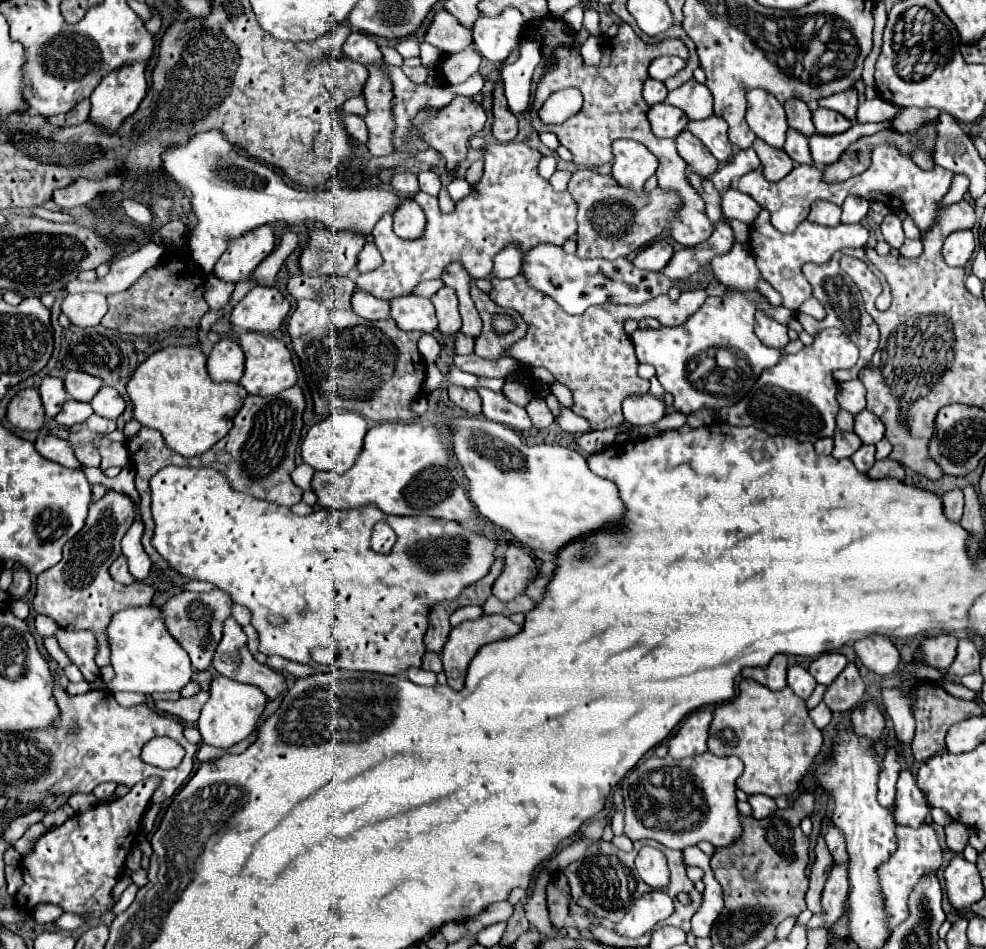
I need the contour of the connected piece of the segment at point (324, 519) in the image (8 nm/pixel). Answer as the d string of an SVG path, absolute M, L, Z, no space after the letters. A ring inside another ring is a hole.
M164 467L164 469L160 469L152 477L152 517L154 517L154 525L156 525L152 545L170 563L170 567L174 571L178 571L180 575L190 577L190 579L214 583L218 589L226 591L232 597L234 603L248 607L250 613L252 613L252 625L254 625L254 629L258 631L258 637L260 637L260 651L262 653L280 655L280 657L296 661L296 663L306 663L306 665L312 665L316 671L330 671L332 667L326 669L324 665L318 665L318 663L312 661L310 651L314 647L336 649L338 657L336 657L334 667L348 669L348 671L374 671L374 673L384 673L384 675L396 675L396 673L406 671L408 667L420 667L422 655L426 651L422 639L424 639L424 633L428 629L430 607L434 603L442 601L442 599L452 599L454 595L460 595L460 591L466 585L482 579L490 571L494 559L502 553L502 545L496 539L472 533L470 529L462 527L460 523L440 521L440 519L432 519L432 517L388 517L388 515L380 515L380 511L376 511L376 507L358 507L358 509L342 509L342 511L322 507L308 517L300 517L300 515L294 515L288 507L268 503L268 501L262 501L262 499L254 499L252 495L244 495L244 493L232 489L224 475L220 475L218 471L208 469L208 467L198 467L198 469L196 467ZM380 519L386 521L394 529L394 533L398 535L398 539L396 539L396 543L394 543L394 547L388 555L374 553L372 547L370 547L372 527ZM270 613L280 615L284 619L284 623L272 625L268 621Z

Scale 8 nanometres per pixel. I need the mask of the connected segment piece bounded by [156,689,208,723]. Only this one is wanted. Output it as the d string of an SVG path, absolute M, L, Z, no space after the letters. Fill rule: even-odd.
M202 689L198 691L196 695L184 699L176 699L176 701L156 701L156 707L164 713L170 713L170 715L176 715L178 719L186 721L186 723L196 723L198 717L200 717L200 709L202 705L208 701L208 691Z

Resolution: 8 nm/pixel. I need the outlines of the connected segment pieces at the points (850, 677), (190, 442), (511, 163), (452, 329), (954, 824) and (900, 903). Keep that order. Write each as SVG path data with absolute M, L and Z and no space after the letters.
M848 663L848 667L832 681L832 685L826 687L824 703L838 713L854 709L864 697L864 683L858 675L858 669L854 663Z
M254 281L235 285L230 302L221 310L209 310L200 321L200 335L196 345L176 345L156 351L134 371L126 385L128 397L134 405L134 417L150 429L162 433L164 443L184 457L200 455L220 441L232 427L234 415L240 411L246 391L238 383L216 383L206 373L206 355L202 341L207 339L211 326L229 314L248 292L256 286Z
M494 143L488 145L484 149L484 173L480 177L478 183L474 183L470 187L470 193L456 201L456 207L452 213L442 213L436 205L436 197L428 195L428 193L418 193L413 199L422 207L426 217L426 225L424 235L420 239L400 239L390 225L390 217L384 215L372 235L374 235L374 243L382 253L384 263L368 273L358 273L356 277L356 287L360 291L366 291L378 299L394 299L394 297L404 297L404 295L412 295L412 291L422 283L422 281L430 281L430 279L440 279L440 275L444 273L444 269L450 263L460 263L472 277L484 279L494 263L494 257L506 249L508 245L516 245L522 253L522 259L526 257L526 253L540 245L540 243L552 243L556 247L562 247L568 239L572 239L576 235L576 201L572 199L570 193L562 191L554 191L550 181L540 177L538 173L538 163L544 155L536 149L530 149L524 143Z
M442 287L436 295L432 295L432 303L436 307L438 331L444 335L454 335L462 327L460 311L458 311L458 295L452 287Z
M955 820L950 821L944 827L944 833L946 833L946 845L948 845L950 851L960 853L966 847L969 838L969 828L964 827L962 823Z
M922 825L920 829L910 829L910 827L896 827L896 837L898 837L898 849L896 855L884 867L880 867L880 887L886 895L886 911L890 915L890 929L902 923L908 917L908 895L912 887L916 885L916 879L924 875L930 869L938 869L942 865L942 849L938 845L936 833L930 825Z

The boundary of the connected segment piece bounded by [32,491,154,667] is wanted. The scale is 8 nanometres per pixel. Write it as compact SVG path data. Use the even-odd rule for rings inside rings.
M108 491L100 501L90 503L86 525L64 545L64 559L40 573L36 581L36 597L32 601L34 609L52 617L66 631L92 631L98 641L98 653L95 656L98 667L110 663L108 641L104 635L110 615L124 607L150 603L154 595L154 587L148 583L122 585L116 583L108 573L108 567L120 555L122 537L134 521L134 509L134 503L126 495L114 491Z

